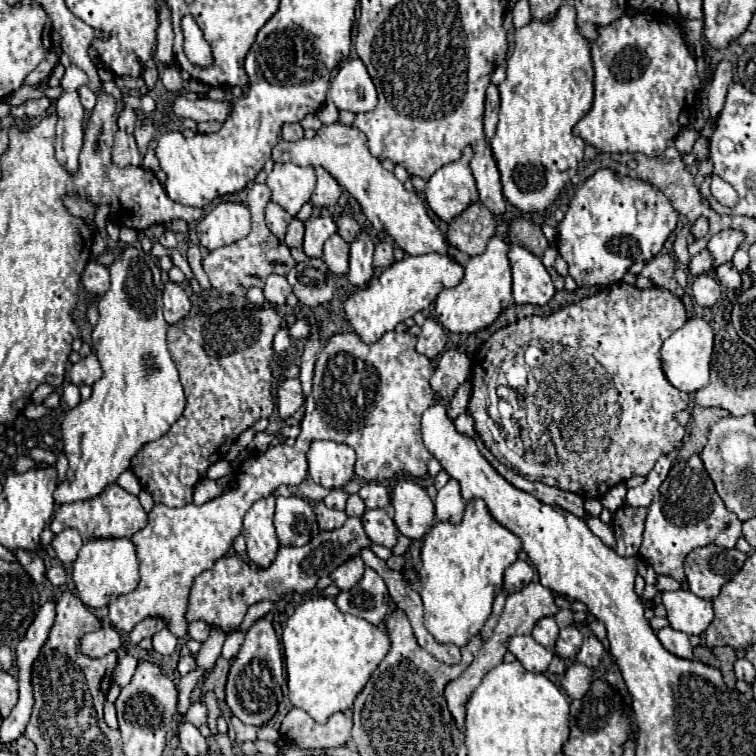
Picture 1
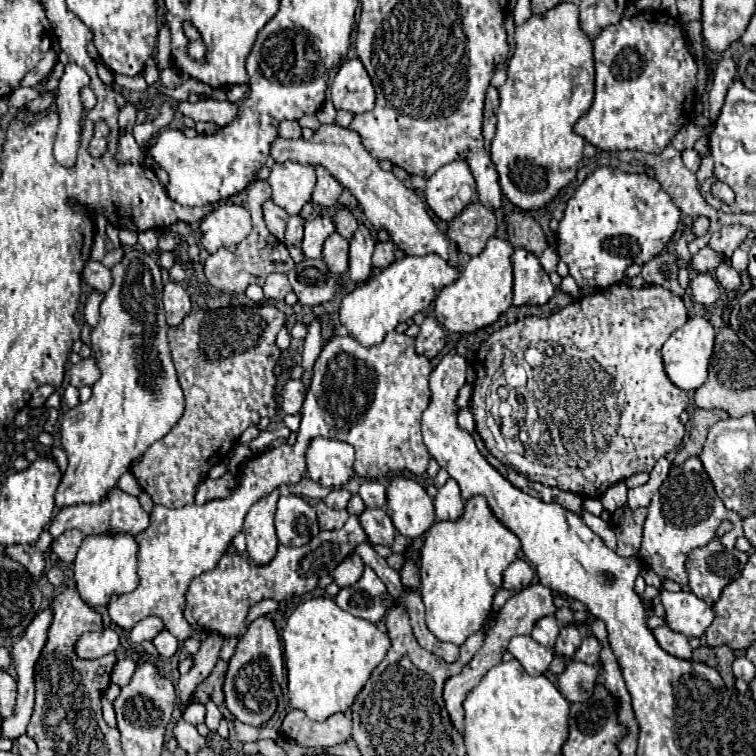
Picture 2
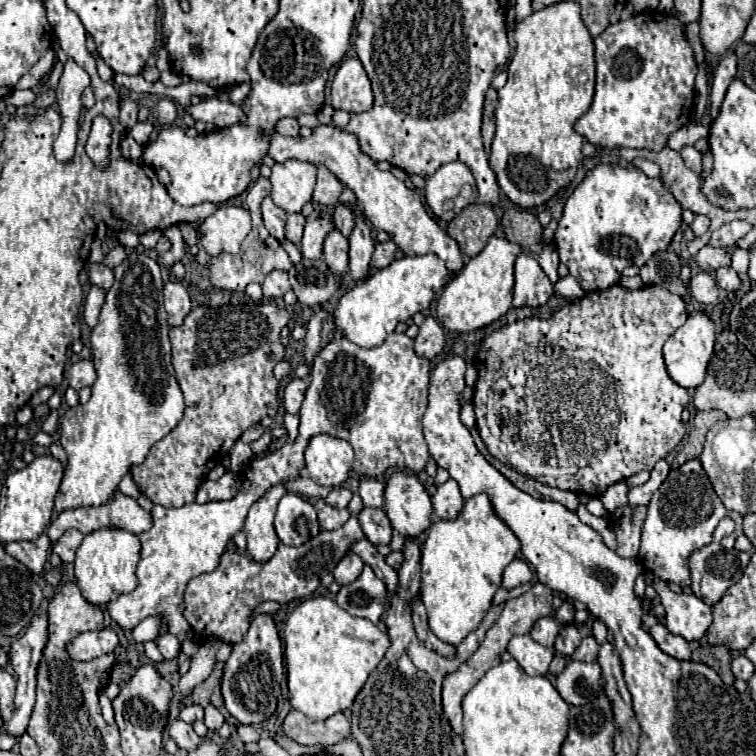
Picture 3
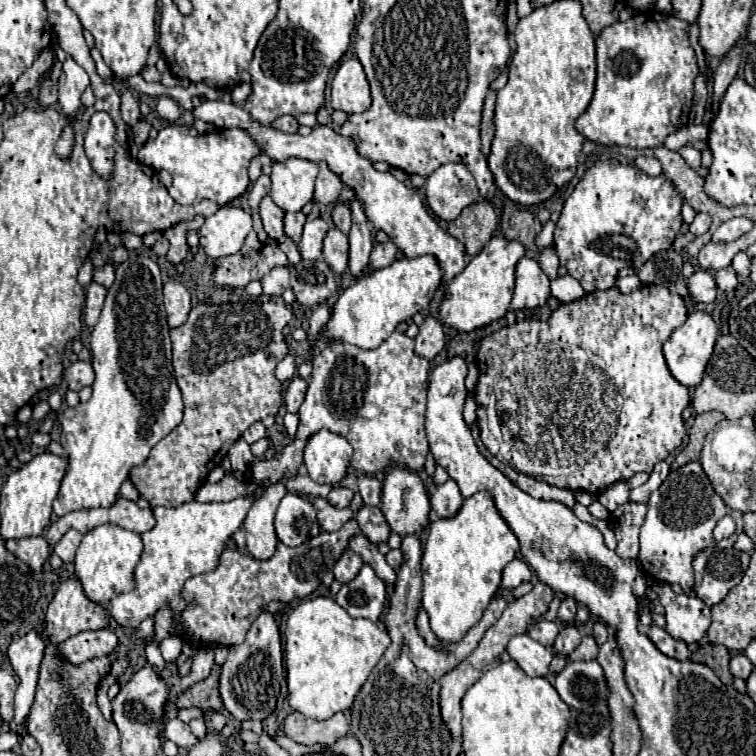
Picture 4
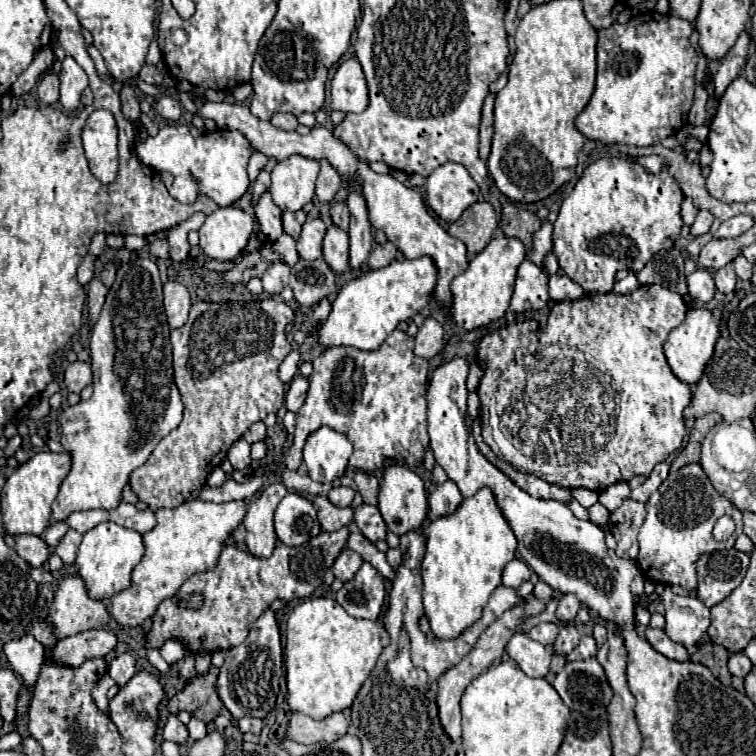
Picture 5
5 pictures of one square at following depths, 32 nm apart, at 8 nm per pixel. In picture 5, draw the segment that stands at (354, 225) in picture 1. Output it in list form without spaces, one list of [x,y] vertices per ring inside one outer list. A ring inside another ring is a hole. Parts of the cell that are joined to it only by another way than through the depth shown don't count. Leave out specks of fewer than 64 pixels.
[[[332,202],[330,206],[330,214],[332,214],[332,220],[338,228],[342,228],[344,232],[348,232],[348,224],[350,224],[350,212],[348,212],[348,206],[344,202]]]

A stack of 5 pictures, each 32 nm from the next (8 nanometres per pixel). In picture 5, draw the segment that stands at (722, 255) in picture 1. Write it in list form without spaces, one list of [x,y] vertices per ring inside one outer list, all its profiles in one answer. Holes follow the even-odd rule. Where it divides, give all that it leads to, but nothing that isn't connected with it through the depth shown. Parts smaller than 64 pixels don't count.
[[[734,216],[734,218],[726,220],[724,224],[720,224],[714,238],[736,238],[736,236],[744,234],[746,230],[750,230],[752,224],[754,224],[754,220],[750,216]]]

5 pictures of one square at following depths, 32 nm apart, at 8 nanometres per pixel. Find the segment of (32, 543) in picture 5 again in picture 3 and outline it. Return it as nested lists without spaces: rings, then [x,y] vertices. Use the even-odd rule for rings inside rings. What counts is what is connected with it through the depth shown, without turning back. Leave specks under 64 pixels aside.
[[[40,534],[38,540],[34,540],[34,542],[12,542],[12,544],[6,544],[4,550],[12,558],[20,560],[34,576],[40,576],[44,570],[50,547],[50,538],[46,534]]]

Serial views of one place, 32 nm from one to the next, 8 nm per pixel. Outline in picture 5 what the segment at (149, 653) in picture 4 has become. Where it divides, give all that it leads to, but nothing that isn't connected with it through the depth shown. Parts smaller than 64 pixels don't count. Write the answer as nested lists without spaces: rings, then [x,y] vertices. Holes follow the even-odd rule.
[[[148,648],[146,654],[148,654],[148,662],[150,662],[152,666],[156,666],[160,672],[166,672],[166,670],[170,668],[170,666],[164,662],[164,658],[160,656],[160,650],[158,650],[158,648]]]

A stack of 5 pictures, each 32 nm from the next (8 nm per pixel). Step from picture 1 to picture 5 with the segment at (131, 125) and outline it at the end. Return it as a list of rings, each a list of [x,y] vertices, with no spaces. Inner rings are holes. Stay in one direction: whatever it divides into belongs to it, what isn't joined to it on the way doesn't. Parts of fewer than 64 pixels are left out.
[[[130,82],[124,84],[122,92],[120,92],[120,98],[122,98],[122,114],[126,120],[130,120],[132,124],[138,124],[140,120],[140,106],[138,106],[138,98],[134,96],[134,88]]]

